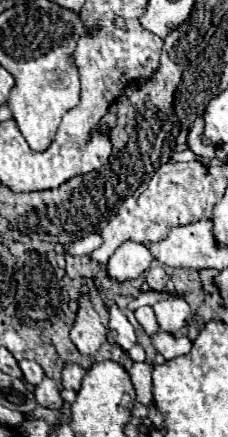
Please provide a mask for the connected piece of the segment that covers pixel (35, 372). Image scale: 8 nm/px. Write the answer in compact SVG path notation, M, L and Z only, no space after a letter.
M20 360L20 368L22 368L22 372L24 372L26 382L30 382L32 386L40 384L40 380L44 378L42 366L40 366L38 362L34 362L34 360Z

